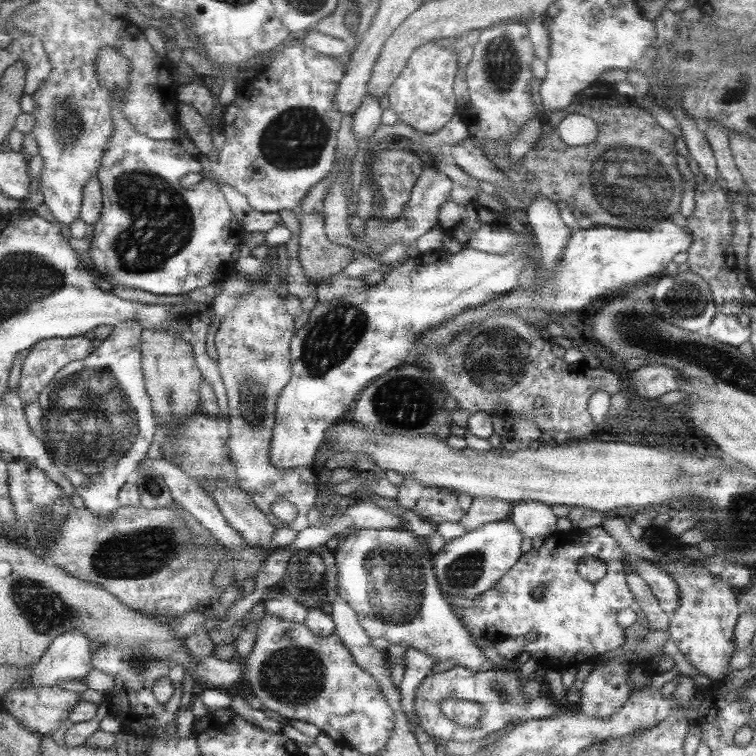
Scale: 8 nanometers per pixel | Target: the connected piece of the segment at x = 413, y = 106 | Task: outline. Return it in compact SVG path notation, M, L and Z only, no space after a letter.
M432 41L420 45L411 54L388 92L391 107L398 115L398 122L419 133L432 134L443 129L446 122L451 120L456 112L456 96L452 92L456 76L456 53L454 45L441 47L436 41Z

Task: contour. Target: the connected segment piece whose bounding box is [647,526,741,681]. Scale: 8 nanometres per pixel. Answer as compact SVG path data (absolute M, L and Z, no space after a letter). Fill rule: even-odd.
M651 527L654 538L651 544L654 560L670 576L674 577L679 590L679 606L669 613L670 640L678 646L684 658L700 673L712 681L721 680L730 673L728 662L735 654L735 626L741 613L738 610L737 596L740 591L725 580L716 578L702 566L695 566L692 550L678 550L681 542L678 536L672 536L665 527Z

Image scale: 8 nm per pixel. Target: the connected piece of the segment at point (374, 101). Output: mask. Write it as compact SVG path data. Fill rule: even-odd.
M369 93L364 99L362 106L355 112L353 120L353 131L358 138L370 139L382 126L382 116L384 116L384 106L380 102L380 97Z

